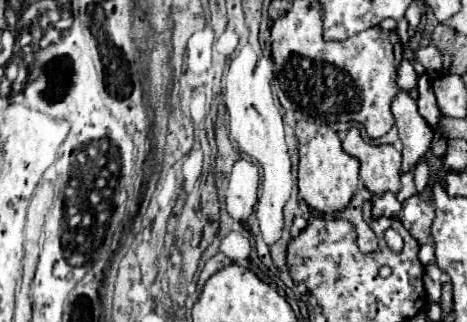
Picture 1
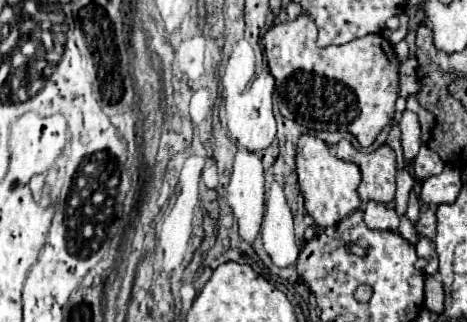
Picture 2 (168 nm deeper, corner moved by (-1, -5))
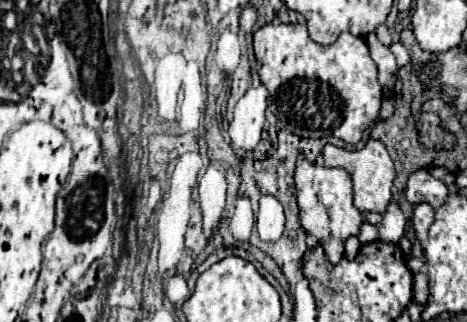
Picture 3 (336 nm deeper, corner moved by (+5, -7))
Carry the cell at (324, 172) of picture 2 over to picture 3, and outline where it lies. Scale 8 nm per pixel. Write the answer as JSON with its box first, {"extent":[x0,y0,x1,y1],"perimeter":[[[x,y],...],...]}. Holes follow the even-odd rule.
{"extent":[294,155,362,265],"perimeter":[[[300,155],[294,179],[296,179],[296,199],[300,209],[300,225],[308,235],[314,235],[320,241],[332,265],[340,263],[346,239],[358,235],[362,225],[362,213],[352,203],[354,193],[350,175],[344,169],[328,169],[318,163],[308,163],[304,155]]]}

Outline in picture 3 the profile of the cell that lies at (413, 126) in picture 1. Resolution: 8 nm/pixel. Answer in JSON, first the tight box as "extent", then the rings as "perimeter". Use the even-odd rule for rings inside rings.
{"extent":[378,203,406,243],"perimeter":[[[396,203],[388,205],[388,211],[384,213],[380,225],[378,225],[378,233],[380,239],[384,243],[398,243],[404,235],[404,227],[406,227],[406,217],[400,211],[400,207]]]}

